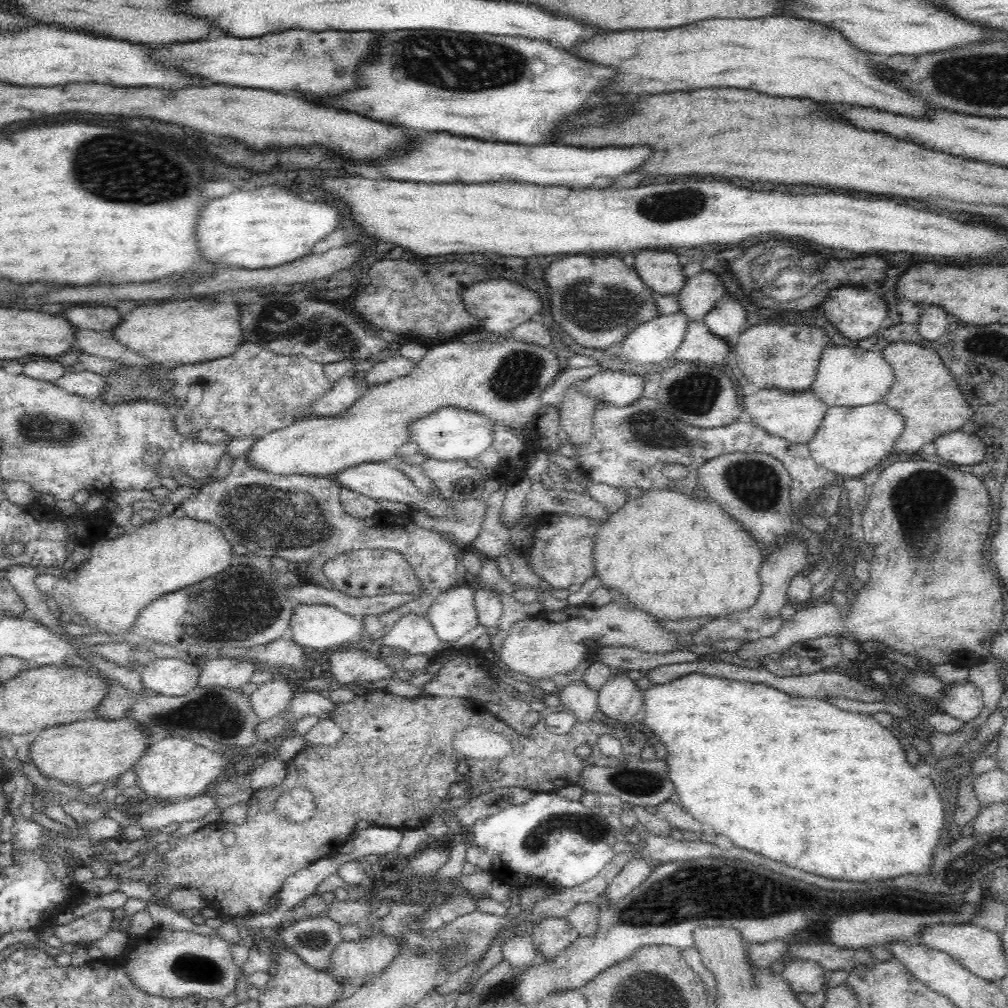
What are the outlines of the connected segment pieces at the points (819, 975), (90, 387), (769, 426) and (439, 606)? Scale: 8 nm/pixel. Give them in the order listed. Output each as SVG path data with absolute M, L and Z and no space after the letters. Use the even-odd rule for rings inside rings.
M796 959L786 964L782 975L790 983L792 990L797 993L817 993L822 991L822 986L827 977L824 975L825 968L814 961Z
M70 370L53 383L72 394L94 399L102 394L105 382L103 376L95 372L89 370L72 372Z
M777 388L760 389L758 392L740 397L743 410L750 413L752 424L763 428L769 435L779 436L790 444L807 444L822 424L822 418L829 406L822 403L809 389L791 391Z
M471 583L442 592L427 612L427 617L440 641L454 642L477 625L478 613Z

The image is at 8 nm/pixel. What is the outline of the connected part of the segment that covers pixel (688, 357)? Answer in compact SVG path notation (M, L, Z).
M691 321L686 330L685 338L672 358L684 360L684 362L702 362L702 364L714 364L726 358L730 352L728 340L719 338L710 332L704 321Z

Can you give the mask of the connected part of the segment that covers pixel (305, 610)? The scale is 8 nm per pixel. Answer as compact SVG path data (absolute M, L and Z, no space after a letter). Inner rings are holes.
M300 604L294 606L289 622L290 630L296 644L314 651L325 651L334 646L363 646L369 640L363 635L363 625L357 617L340 612L326 604Z

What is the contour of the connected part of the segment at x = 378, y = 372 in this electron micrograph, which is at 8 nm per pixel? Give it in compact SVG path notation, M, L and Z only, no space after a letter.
M396 354L376 363L366 371L362 383L369 384L370 387L381 385L398 377L410 375L414 366L415 361Z

